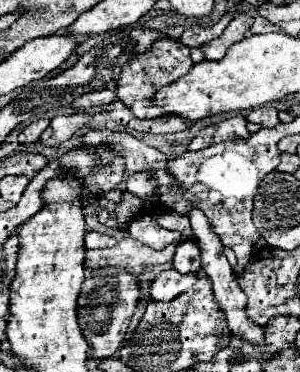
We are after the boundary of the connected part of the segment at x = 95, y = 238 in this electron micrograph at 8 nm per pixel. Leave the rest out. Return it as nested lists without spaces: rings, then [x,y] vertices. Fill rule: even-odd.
[[[86,232],[86,248],[108,248],[114,244],[114,238],[100,232]]]

